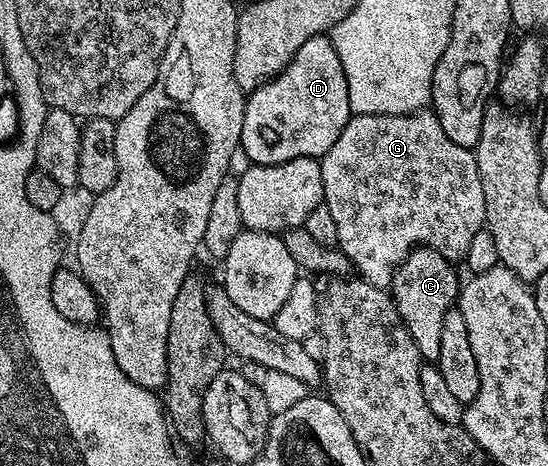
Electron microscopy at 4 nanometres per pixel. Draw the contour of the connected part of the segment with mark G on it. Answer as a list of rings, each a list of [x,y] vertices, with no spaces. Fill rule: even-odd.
[[[422,111],[406,115],[358,113],[350,116],[339,139],[320,158],[324,204],[335,219],[337,245],[347,255],[350,266],[362,281],[388,290],[395,271],[411,250],[424,247],[439,251],[447,260],[460,262],[475,231],[486,228],[483,183],[476,152],[451,143],[437,114]]]

